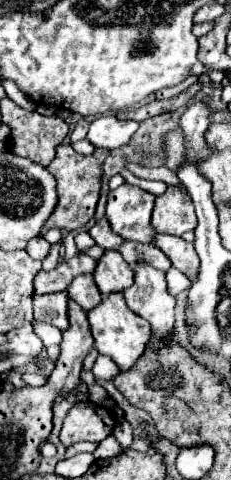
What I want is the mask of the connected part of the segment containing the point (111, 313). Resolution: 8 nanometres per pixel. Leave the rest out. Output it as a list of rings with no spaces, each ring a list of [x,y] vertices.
[[[122,292],[104,296],[102,302],[88,312],[88,322],[92,328],[96,350],[100,354],[110,356],[118,364],[120,370],[130,370],[134,366],[134,362],[142,356],[146,342],[150,340],[150,324],[126,306]]]

